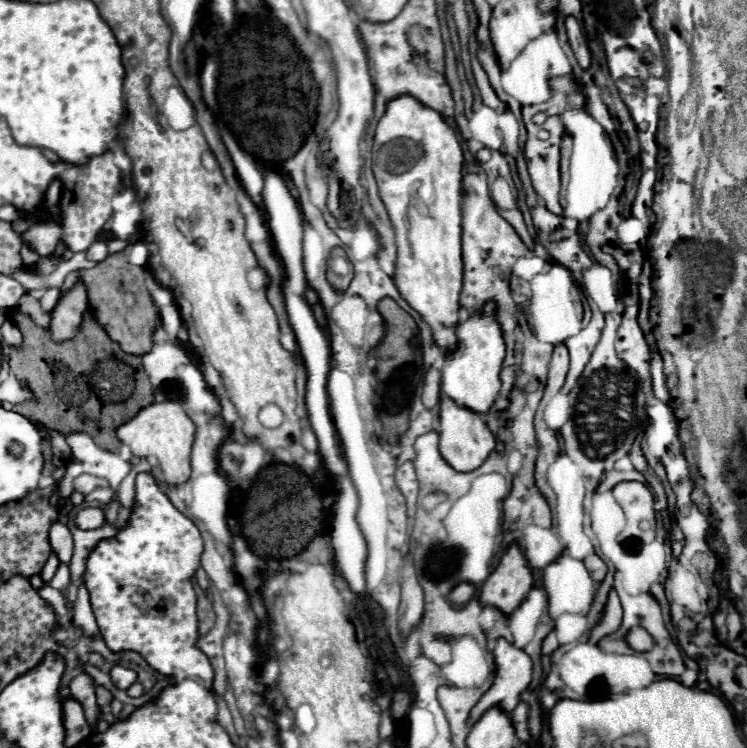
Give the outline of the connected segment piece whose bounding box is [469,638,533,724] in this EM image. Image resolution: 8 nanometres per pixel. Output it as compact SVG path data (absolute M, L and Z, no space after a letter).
M499 638L493 656L497 664L495 682L477 702L477 708L473 708L473 716L469 716L469 724L473 724L473 720L477 720L477 716L481 716L481 712L485 712L485 708L491 708L493 704L501 704L505 712L511 712L519 704L521 694L531 684L533 662L525 654L525 650L513 646L505 638Z

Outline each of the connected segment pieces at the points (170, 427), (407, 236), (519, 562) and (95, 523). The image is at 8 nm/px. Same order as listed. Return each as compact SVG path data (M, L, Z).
M165 400L143 408L133 420L119 426L117 436L131 448L135 456L155 456L163 468L167 484L183 484L191 476L191 446L195 440L195 424L179 402Z
M409 94L387 100L373 138L373 176L395 228L395 284L409 306L433 328L433 338L441 350L449 350L457 342L455 328L463 282L461 166L459 140L437 110Z
M511 544L511 548L501 556L499 566L485 580L481 588L481 602L487 606L497 606L505 614L511 614L525 600L531 586L531 568L519 544Z
M83 508L83 510L79 510L75 524L83 530L101 528L105 524L105 512L101 508Z

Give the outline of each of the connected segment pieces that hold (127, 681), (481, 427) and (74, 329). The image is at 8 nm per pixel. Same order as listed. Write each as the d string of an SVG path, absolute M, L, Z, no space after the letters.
M113 666L109 676L111 676L113 684L121 690L127 690L137 680L137 672L131 670L131 668L125 668L125 666Z
M451 398L441 400L441 432L439 434L441 434L439 450L443 458L459 472L471 472L479 468L487 460L491 450L495 448L495 436L491 434L487 424L481 420L481 414L455 404Z
M75 282L67 292L65 299L59 297L55 307L51 310L51 338L55 342L71 340L77 336L81 328L81 318L87 312L87 292L83 282Z

